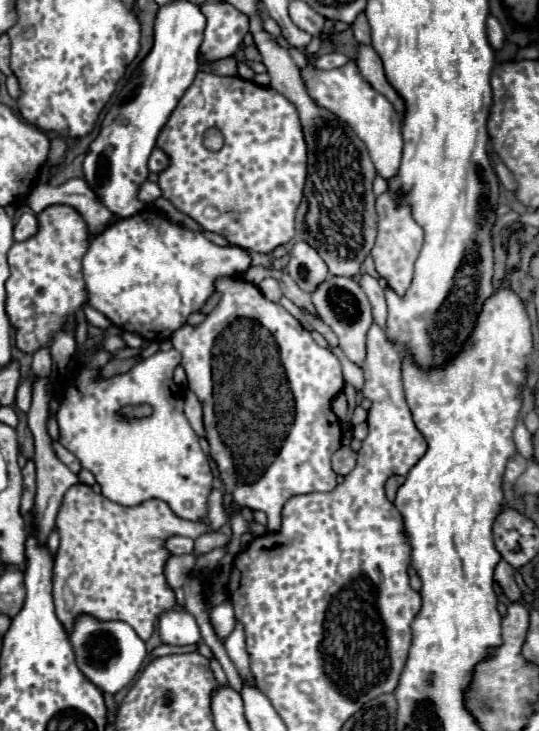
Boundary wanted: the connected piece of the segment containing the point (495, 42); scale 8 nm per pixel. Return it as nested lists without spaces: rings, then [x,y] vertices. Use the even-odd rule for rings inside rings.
[[[488,18],[486,20],[486,28],[488,28],[488,42],[494,50],[500,50],[504,46],[506,40],[506,32],[504,26],[498,22],[498,18]]]

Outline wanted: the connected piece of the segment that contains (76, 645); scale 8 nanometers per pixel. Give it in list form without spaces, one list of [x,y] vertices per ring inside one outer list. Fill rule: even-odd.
[[[80,616],[76,620],[76,626],[70,634],[70,642],[76,654],[76,664],[82,670],[82,674],[94,682],[102,692],[116,694],[124,686],[132,682],[136,672],[142,666],[142,660],[146,658],[146,646],[144,642],[136,636],[134,628],[120,622],[98,622],[92,620],[92,616]]]

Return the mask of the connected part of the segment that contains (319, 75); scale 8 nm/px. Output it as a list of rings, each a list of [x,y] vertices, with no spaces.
[[[348,60],[344,66],[328,70],[328,72],[320,72],[312,66],[306,66],[302,70],[302,78],[306,82],[308,94],[316,100],[316,104],[320,104],[322,108],[328,108],[332,114],[342,118],[366,144],[370,158],[376,166],[376,172],[386,182],[392,180],[398,174],[400,158],[402,158],[402,118],[392,108],[392,104],[366,82],[356,62]]]

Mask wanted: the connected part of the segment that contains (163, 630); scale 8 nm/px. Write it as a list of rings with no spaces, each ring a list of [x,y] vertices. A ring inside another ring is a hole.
[[[174,608],[170,612],[164,612],[158,622],[160,628],[160,638],[164,644],[174,644],[174,646],[188,646],[196,644],[198,652],[206,658],[212,658],[210,648],[204,643],[200,626],[196,618],[184,610],[184,608]]]

